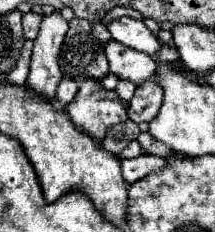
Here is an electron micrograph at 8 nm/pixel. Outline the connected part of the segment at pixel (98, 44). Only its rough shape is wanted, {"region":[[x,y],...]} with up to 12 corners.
{"region":[[74,17],[60,51],[62,77],[108,75],[104,23]]}

